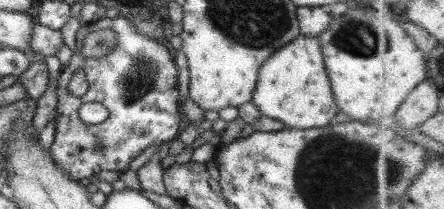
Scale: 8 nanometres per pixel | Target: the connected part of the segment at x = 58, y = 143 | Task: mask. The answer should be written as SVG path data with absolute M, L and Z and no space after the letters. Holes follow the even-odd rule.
M118 16L114 19L113 29L117 35L117 45L113 53L100 58L84 58L80 55L81 42L91 31L90 25L79 28L76 33L76 45L70 61L58 76L55 107L55 133L52 144L50 144L50 158L54 164L66 172L72 180L79 180L82 177L96 175L99 171L124 172L128 164L135 157L138 157L149 145L158 145L162 141L172 140L180 129L180 122L183 120L178 113L178 67L173 61L174 51L170 49L166 41L157 41L149 38L148 35L135 31L132 24ZM74 70L84 70L87 83L86 92L81 96L74 96L68 92L68 81ZM96 102L102 104L107 111L107 119L97 125L87 125L78 118L78 107L82 103Z

